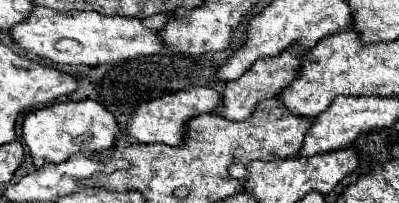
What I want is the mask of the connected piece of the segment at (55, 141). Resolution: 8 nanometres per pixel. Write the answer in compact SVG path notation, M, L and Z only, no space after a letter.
M94 100L80 102L62 102L54 106L46 106L40 110L32 110L24 116L22 138L30 150L32 162L36 168L50 162L64 162L74 154L94 154L104 152L114 146L114 138L120 132L114 116Z

